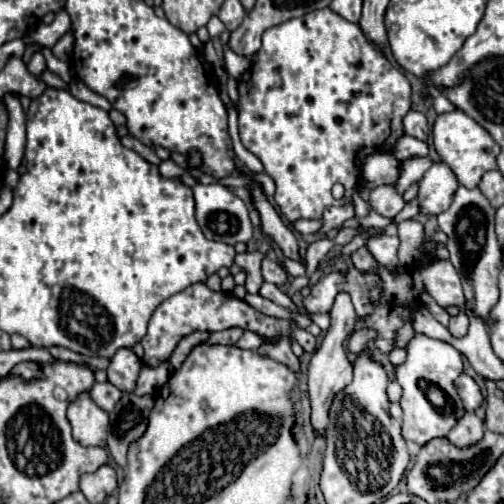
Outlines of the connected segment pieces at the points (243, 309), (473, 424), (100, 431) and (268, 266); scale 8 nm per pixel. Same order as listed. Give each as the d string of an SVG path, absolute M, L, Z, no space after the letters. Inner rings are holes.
M192 284L188 288L184 288L182 292L172 294L170 298L166 298L152 314L150 324L148 324L148 334L142 338L142 346L144 346L144 364L150 368L160 366L162 362L166 362L174 348L178 346L178 342L196 332L220 332L220 330L228 330L228 328L242 328L242 330L250 330L254 334L258 334L264 344L264 356L288 366L296 374L300 374L300 362L296 355L293 353L292 348L292 332L294 326L288 320L280 320L280 318L272 318L266 316L258 310L254 310L250 304L244 304L244 300L226 294L226 292L212 292L206 284ZM278 340L278 342L272 342Z
M466 414L458 420L458 424L450 430L448 440L456 444L456 448L468 448L472 444L478 444L484 436L484 424L476 414Z
M88 390L76 396L76 400L72 400L66 416L72 426L72 438L78 444L106 448L110 430L109 415L100 406L96 406Z
M265 257L262 261L262 276L266 282L272 282L276 286L282 286L286 282L285 269L275 260Z

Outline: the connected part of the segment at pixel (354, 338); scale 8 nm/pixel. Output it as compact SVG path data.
M372 329L355 330L347 341L348 349L353 353L359 353L367 345L370 339L374 339L377 332Z

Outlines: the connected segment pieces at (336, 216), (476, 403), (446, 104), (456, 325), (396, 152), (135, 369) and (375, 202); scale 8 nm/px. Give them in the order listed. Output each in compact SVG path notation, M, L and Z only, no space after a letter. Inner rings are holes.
M346 202L342 206L330 206L324 210L324 226L320 228L320 236L328 234L330 230L336 230L338 226L342 226L342 222L350 220L354 216L354 204L352 202Z
M460 374L458 380L456 380L456 388L458 388L458 394L460 394L460 398L464 402L464 408L468 412L476 412L476 408L480 408L480 404L484 402L482 390L472 376Z
M444 93L434 95L432 105L438 114L450 112L456 109Z
M462 312L458 316L452 316L450 318L450 324L448 324L448 330L454 338L462 338L468 334L468 316Z
M402 136L400 140L396 140L396 144L392 146L392 156L398 162L404 162L408 158L418 158L418 156L428 156L428 146L412 136Z
M122 348L110 360L108 380L122 392L134 392L140 370L142 370L140 358L130 348Z
M378 186L370 194L370 206L386 218L394 218L404 208L404 204L404 198L396 192L394 186Z

